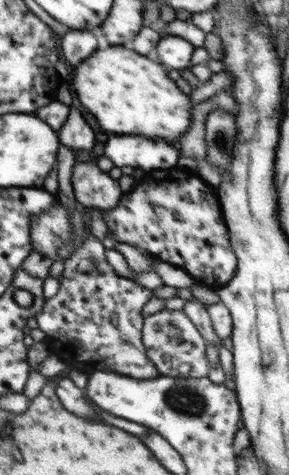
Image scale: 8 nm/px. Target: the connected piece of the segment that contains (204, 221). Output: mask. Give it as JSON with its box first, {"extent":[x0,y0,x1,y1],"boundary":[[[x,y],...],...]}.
{"extent":[104,167,237,291],"boundary":[[[186,167],[154,169],[146,173],[142,180],[136,182],[134,187],[124,194],[123,201],[111,210],[105,210],[104,219],[108,227],[108,237],[119,243],[144,249],[159,261],[183,269],[196,284],[217,291],[234,278],[237,258],[230,244],[230,233],[222,217],[216,188]]]}

